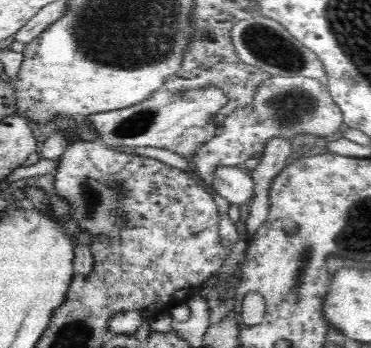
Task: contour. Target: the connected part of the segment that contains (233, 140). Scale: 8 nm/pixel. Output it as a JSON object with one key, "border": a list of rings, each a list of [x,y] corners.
{"border":[[[275,74],[265,79],[249,107],[239,107],[221,120],[223,125],[216,130],[215,137],[205,141],[189,157],[192,170],[206,188],[211,187],[217,167],[243,166],[256,153],[263,153],[268,141],[275,136],[301,136],[301,134],[329,137],[340,131],[343,116],[340,107],[328,93],[327,84],[310,77]]]}

